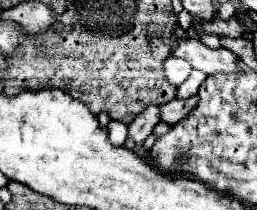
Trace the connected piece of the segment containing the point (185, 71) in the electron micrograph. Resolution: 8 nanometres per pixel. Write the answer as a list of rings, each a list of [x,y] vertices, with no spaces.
[[[169,56],[165,62],[163,62],[163,72],[165,72],[165,80],[173,86],[179,86],[187,80],[189,72],[191,72],[191,66],[189,62],[181,60],[181,58],[173,58]]]

